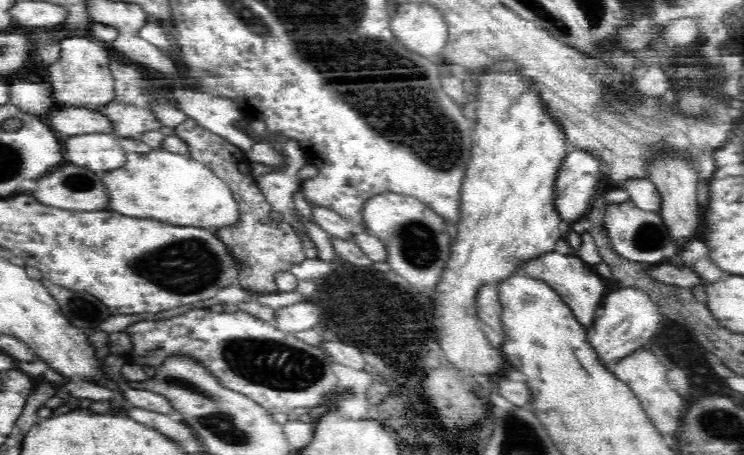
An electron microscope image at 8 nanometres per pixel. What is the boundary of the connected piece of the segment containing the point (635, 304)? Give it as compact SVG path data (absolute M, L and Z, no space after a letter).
M622 287L608 293L603 299L603 308L604 313L594 320L585 339L593 346L599 361L606 366L649 345L663 316L649 294L637 288Z

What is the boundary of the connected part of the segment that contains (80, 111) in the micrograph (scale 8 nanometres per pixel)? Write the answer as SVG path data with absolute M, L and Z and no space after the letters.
M59 106L50 110L50 122L48 126L54 128L56 132L66 136L76 136L78 134L94 134L94 132L113 133L114 125L106 116L98 111L80 108L79 106Z

